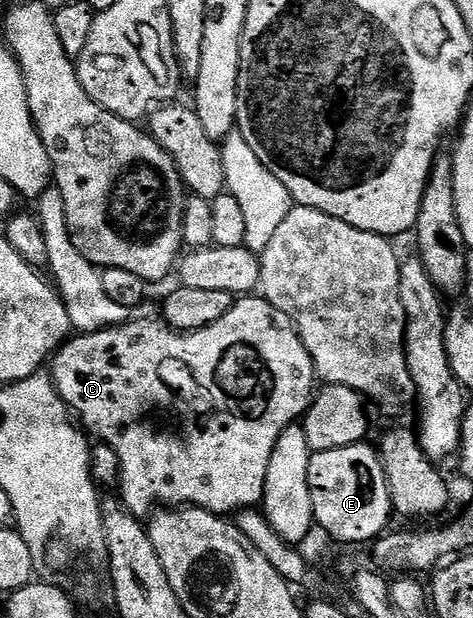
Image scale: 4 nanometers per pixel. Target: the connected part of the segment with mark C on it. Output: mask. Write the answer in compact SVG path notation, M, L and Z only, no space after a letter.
M250 294L232 305L228 314L224 314L224 318L195 332L178 332L158 318L137 319L127 319L125 324L101 328L99 332L71 335L52 357L52 365L54 364L52 379L60 398L80 421L81 427L91 437L98 436L94 438L112 446L112 450L116 450L116 458L120 458L120 482L117 491L120 493L122 504L133 516L139 518L149 517L156 506L193 506L225 517L227 514L237 514L242 509L253 509L261 505L272 450L276 450L276 442L288 425L305 417L306 409L310 407L312 393L315 391L314 384L316 385L314 363L292 318L276 310L276 306L272 306L266 299Z

